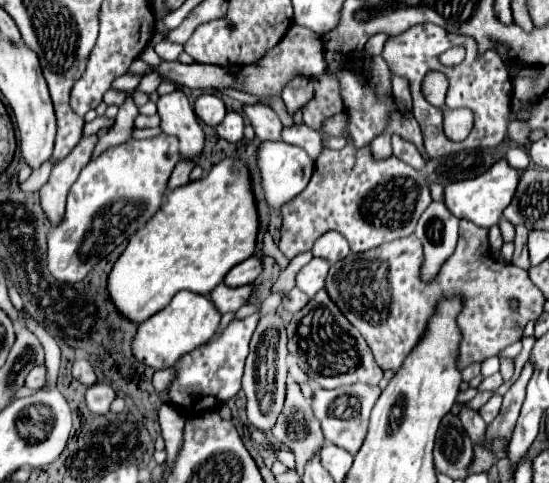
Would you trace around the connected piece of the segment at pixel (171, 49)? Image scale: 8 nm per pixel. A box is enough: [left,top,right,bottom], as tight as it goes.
[154,39,182,61]

